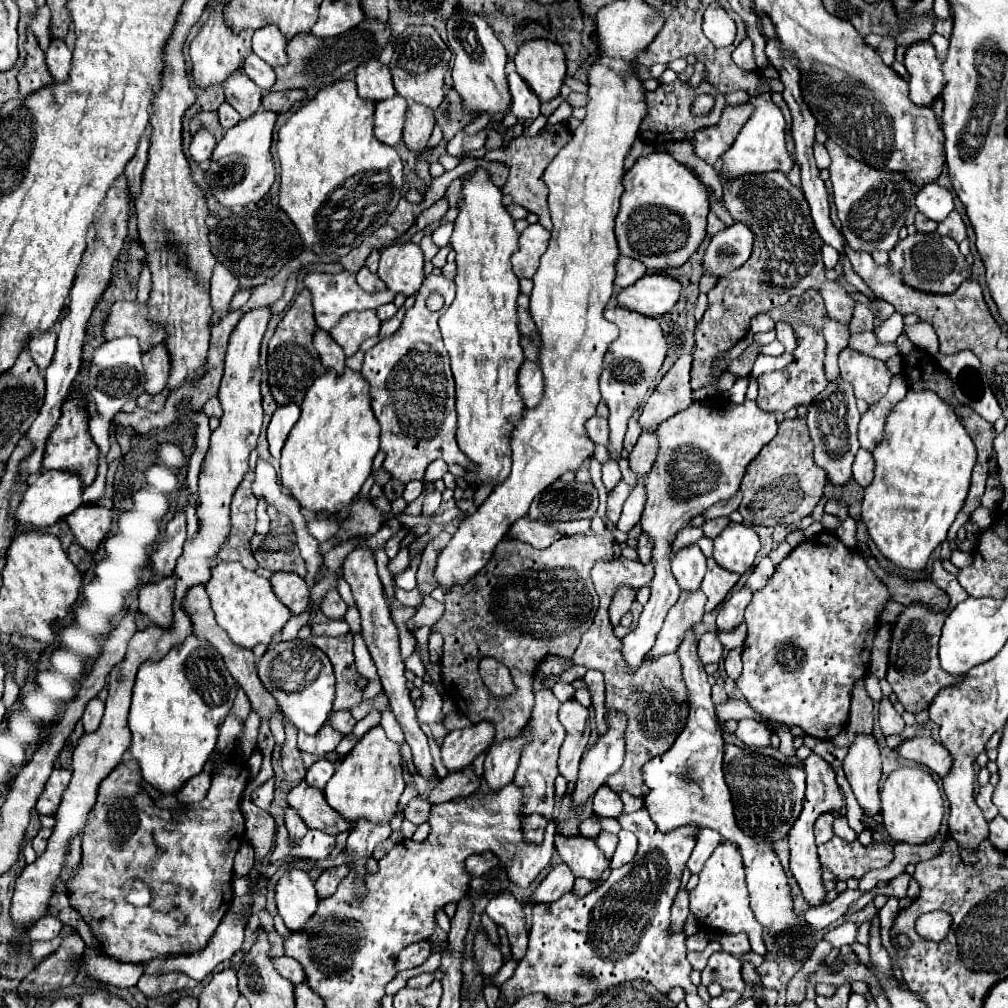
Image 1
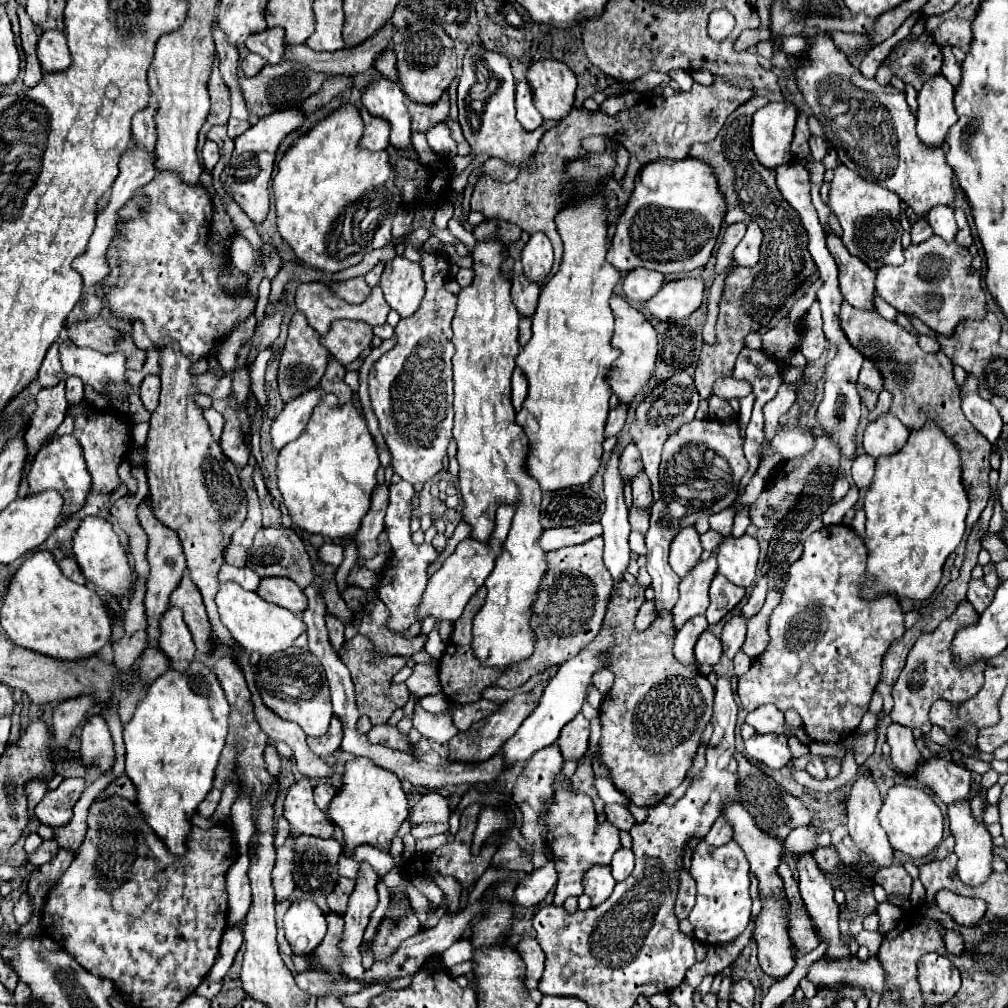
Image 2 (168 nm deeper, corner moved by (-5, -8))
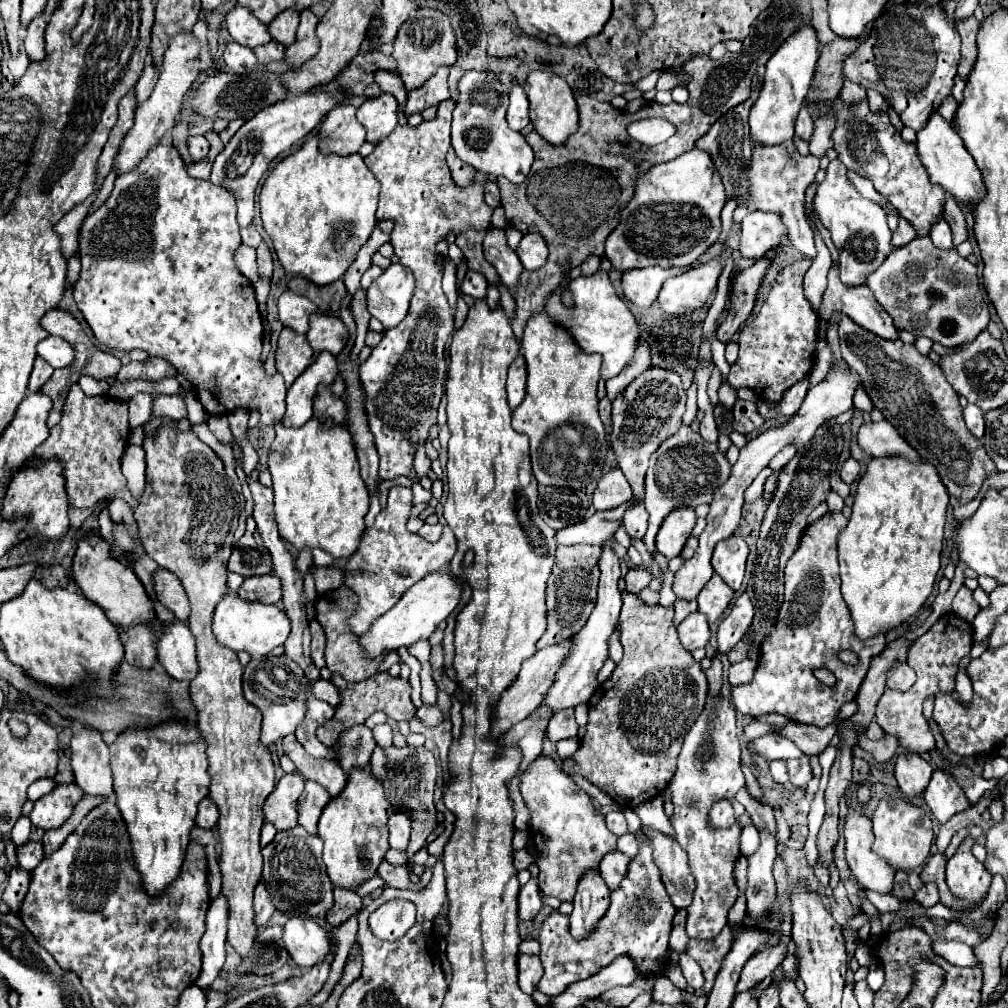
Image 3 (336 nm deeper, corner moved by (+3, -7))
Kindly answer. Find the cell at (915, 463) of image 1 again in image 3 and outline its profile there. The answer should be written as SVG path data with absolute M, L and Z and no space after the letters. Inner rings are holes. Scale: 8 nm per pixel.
M880 457L868 463L866 473L858 481L850 521L838 537L842 597L850 609L854 635L858 639L864 641L888 633L922 609L940 569L946 509L948 491L930 463L910 463L904 457Z

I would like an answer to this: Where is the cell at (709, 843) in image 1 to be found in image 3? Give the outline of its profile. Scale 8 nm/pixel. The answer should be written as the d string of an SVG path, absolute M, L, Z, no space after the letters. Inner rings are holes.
M728 799L718 801L710 811L710 825L714 829L724 829L724 827L732 827L734 823L736 823L736 817L734 817L734 807L730 805L730 801Z

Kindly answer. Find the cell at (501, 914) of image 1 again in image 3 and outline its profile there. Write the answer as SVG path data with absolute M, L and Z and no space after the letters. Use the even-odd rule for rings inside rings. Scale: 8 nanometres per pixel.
M520 955L518 957L518 979L520 979L520 989L528 995L532 995L536 991L536 985L542 977L542 961L538 957L530 957L530 955Z

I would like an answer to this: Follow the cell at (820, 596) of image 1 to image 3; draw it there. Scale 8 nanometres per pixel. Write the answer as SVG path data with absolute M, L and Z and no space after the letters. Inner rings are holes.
M826 513L804 529L800 545L784 569L784 603L772 635L760 647L754 679L748 685L732 689L732 703L736 711L750 717L780 713L790 721L826 727L834 721L840 707L856 697L870 667L870 659L884 651L884 635L876 635L868 641L854 637L852 619L840 595L836 537L846 523L848 519L842 513ZM842 649L852 649L858 655L858 663L844 665L836 657L836 653ZM820 667L834 673L836 685L828 687L814 677L814 669Z

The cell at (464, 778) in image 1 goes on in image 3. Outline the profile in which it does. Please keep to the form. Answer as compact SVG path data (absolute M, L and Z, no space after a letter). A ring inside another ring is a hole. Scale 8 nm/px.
M396 811L390 815L390 821L388 821L388 829L390 829L390 835L388 835L388 843L392 849L398 849L398 851L406 851L408 849L408 843L410 839L410 815L406 815L404 811Z

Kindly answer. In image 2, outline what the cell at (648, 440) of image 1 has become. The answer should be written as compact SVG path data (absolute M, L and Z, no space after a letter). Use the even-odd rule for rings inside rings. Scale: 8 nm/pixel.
M640 470L636 478L632 478L632 494L634 494L634 506L640 506L646 510L652 504L652 490L644 470Z

